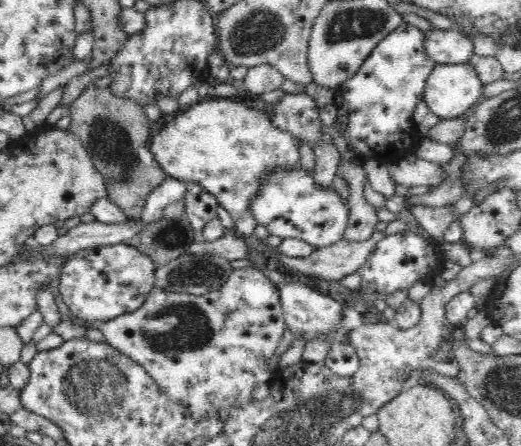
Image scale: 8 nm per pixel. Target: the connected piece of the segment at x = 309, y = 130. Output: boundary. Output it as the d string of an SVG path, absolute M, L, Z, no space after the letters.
M287 94L279 104L274 105L278 114L287 118L287 130L299 141L306 141L314 148L322 139L321 110L314 98L307 94Z

